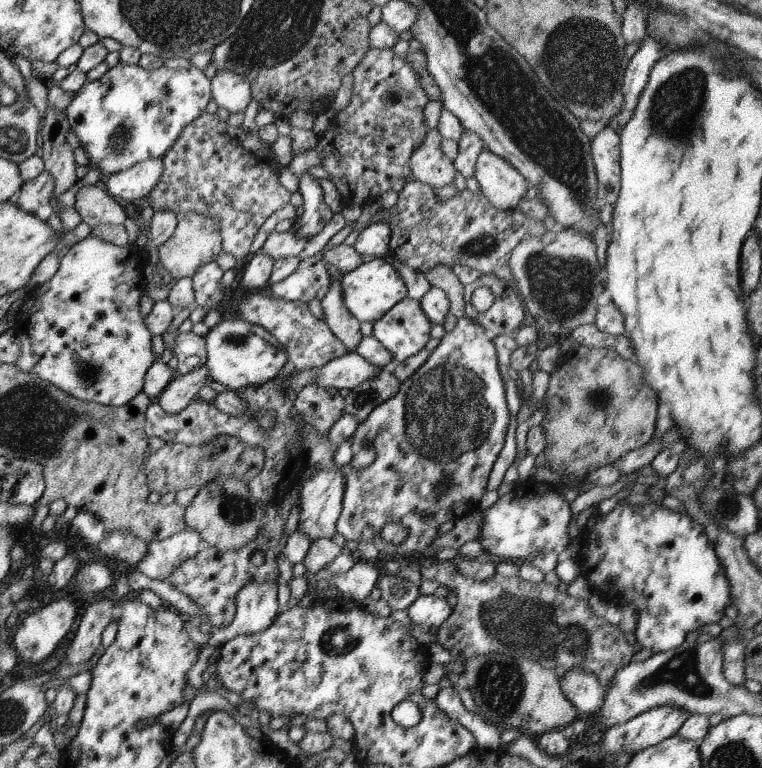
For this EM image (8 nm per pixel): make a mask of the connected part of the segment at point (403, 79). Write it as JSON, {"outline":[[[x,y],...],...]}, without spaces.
{"outline":[[[368,47],[352,70],[351,100],[345,110],[335,114],[337,138],[331,140],[329,148],[323,150],[325,154],[331,154],[331,160],[325,158],[319,163],[328,173],[327,180],[340,194],[342,208],[351,208],[353,205],[362,207],[377,200],[383,192],[393,190],[398,193],[405,184],[414,180],[409,160],[429,130],[422,113],[427,102],[428,96],[419,82],[419,75],[409,66],[404,54],[397,56],[391,49]]]}

